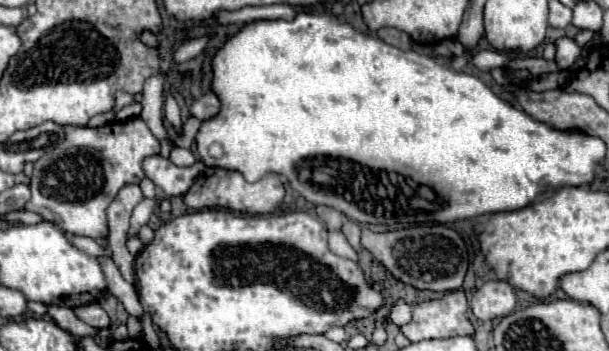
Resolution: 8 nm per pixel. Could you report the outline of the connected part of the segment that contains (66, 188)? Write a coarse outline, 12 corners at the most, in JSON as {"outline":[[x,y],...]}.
{"outline":[[140,117],[34,163],[24,209],[108,237],[108,205],[160,141]]}

